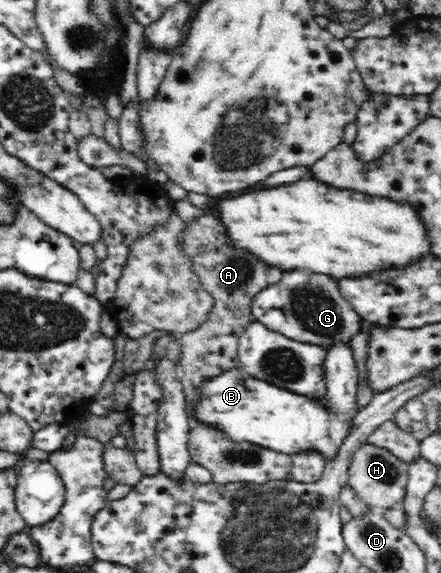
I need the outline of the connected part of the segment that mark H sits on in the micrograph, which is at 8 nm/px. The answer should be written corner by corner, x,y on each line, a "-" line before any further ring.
367,442
353,455
348,469
347,487
375,510
398,506
406,492
408,467
407,461
395,456
387,448

